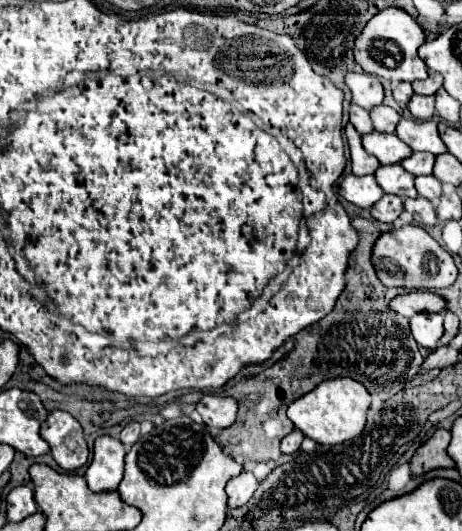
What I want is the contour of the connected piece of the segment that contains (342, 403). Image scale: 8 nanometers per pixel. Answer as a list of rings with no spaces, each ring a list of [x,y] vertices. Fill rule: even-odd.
[[[334,378],[322,382],[312,394],[304,394],[288,408],[292,424],[310,440],[318,444],[340,444],[356,438],[366,426],[366,410],[370,406],[368,390],[352,378]]]

